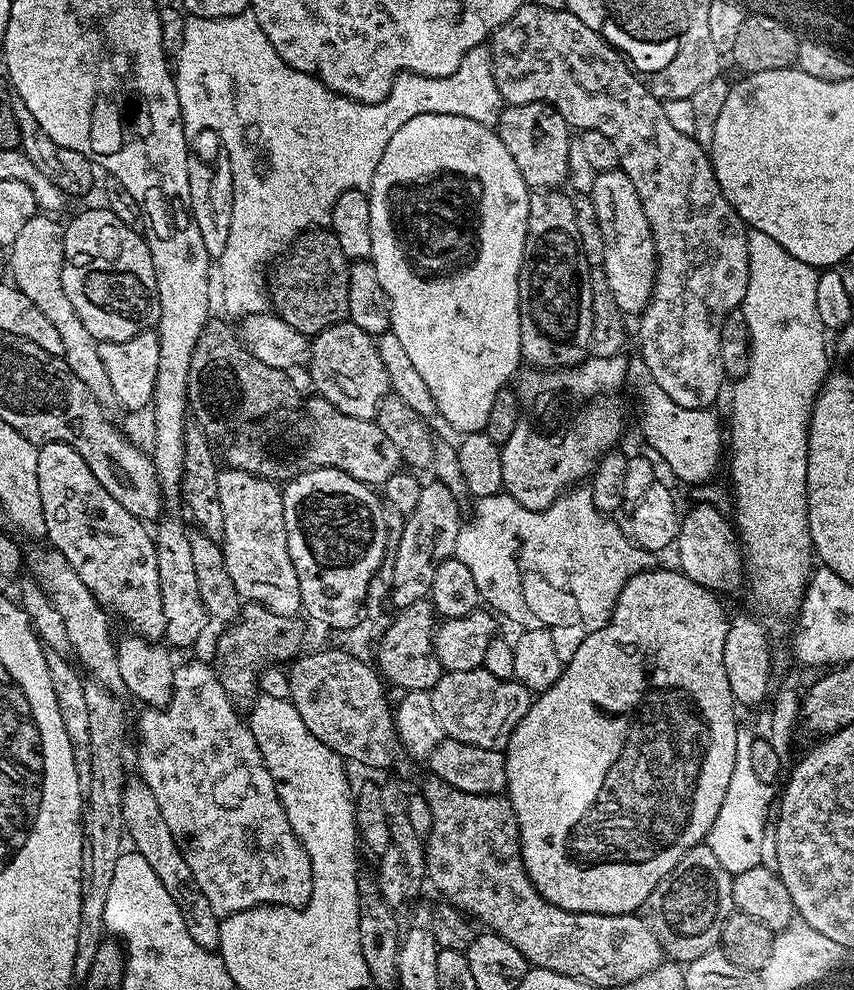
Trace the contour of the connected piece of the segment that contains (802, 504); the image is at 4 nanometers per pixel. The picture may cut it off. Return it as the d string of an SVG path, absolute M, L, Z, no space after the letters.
M749 231L748 234L748 261L750 262L750 278L746 286L746 298L742 311L746 318L748 333L752 336L752 357L750 370L741 380L735 381L734 402L730 413L732 419L732 440L730 436L730 452L732 448L732 484L734 489L734 527L739 537L743 559L746 561L746 580L752 583L752 596L768 612L781 612L788 616L799 613L800 601L804 598L804 591L808 588L808 579L814 571L814 549L810 538L810 522L808 521L808 491L806 490L806 466L808 465L808 420L812 417L812 404L816 395L820 393L826 377L829 375L828 352L824 349L824 335L826 329L822 318L818 318L818 306L815 303L818 291L818 278L820 272L811 268L806 262L798 262L790 250L782 250L770 234Z

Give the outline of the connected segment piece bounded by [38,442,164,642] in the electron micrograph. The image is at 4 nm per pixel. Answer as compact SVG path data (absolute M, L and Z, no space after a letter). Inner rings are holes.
M54 442L42 444L38 448L38 494L42 494L42 518L46 518L44 536L47 543L57 548L74 566L74 574L86 582L86 590L94 594L94 598L109 613L121 616L129 624L135 635L145 640L159 641L164 635L164 615L162 614L162 590L158 578L158 558L156 557L156 541L153 533L146 529L145 521L139 520L126 506L118 506L102 482L94 478L94 470L86 466L82 454L69 444Z

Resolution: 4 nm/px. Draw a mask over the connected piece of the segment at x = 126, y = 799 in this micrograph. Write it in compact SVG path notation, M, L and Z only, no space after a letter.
M136 774L129 775L124 782L122 822L131 847L138 854L142 854L142 858L146 858L150 866L154 866L154 874L158 874L162 886L166 886L170 898L178 902L178 910L182 914L186 928L192 928L190 938L193 938L194 942L203 949L215 951L219 944L220 918L214 914L210 902L198 890L197 883L194 882L194 874L190 874L190 866L186 866L186 858L182 858L182 850L174 834L170 834L170 826L166 826L166 821L162 818L162 810L154 799L153 791Z

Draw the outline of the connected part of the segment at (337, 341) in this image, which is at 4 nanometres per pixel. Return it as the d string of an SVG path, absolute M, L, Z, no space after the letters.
M350 322L332 324L311 337L306 371L312 375L312 384L316 387L313 389L338 406L342 414L350 414L350 418L375 420L380 404L390 392L386 366L382 366L376 340Z

